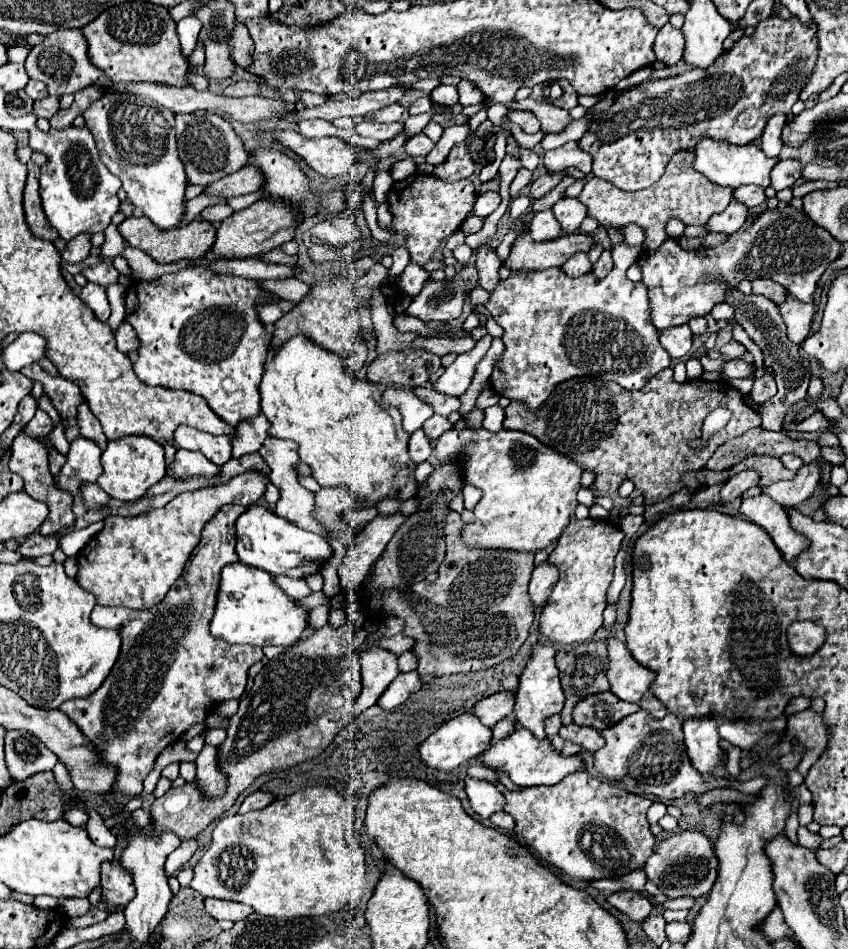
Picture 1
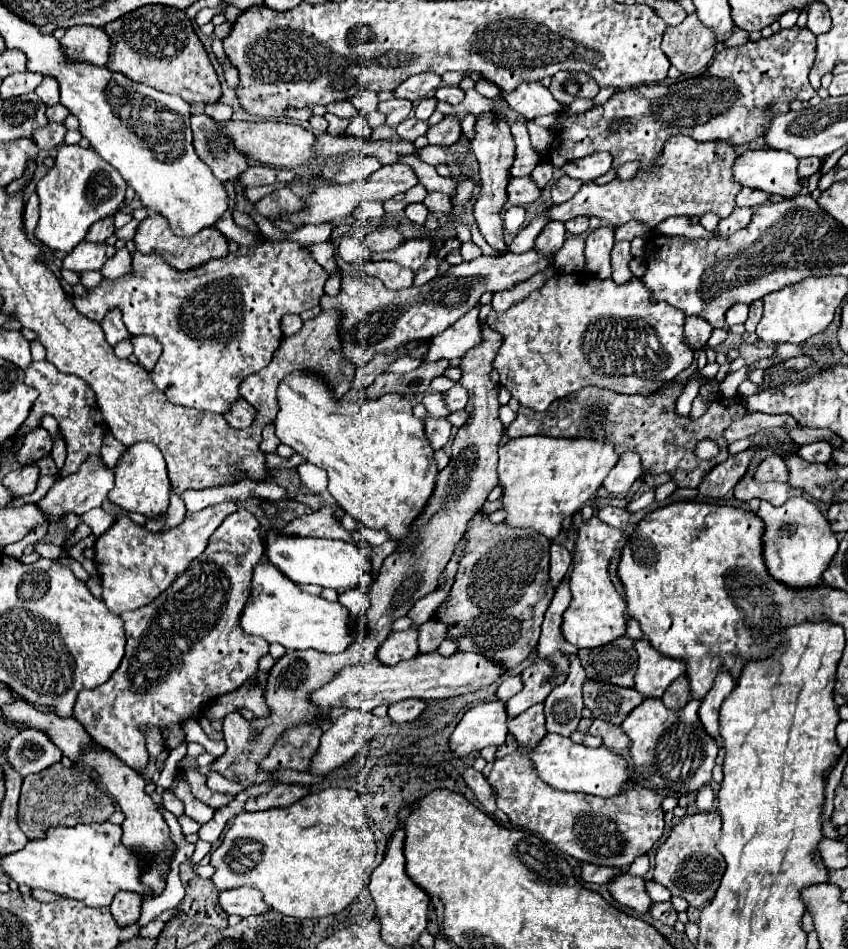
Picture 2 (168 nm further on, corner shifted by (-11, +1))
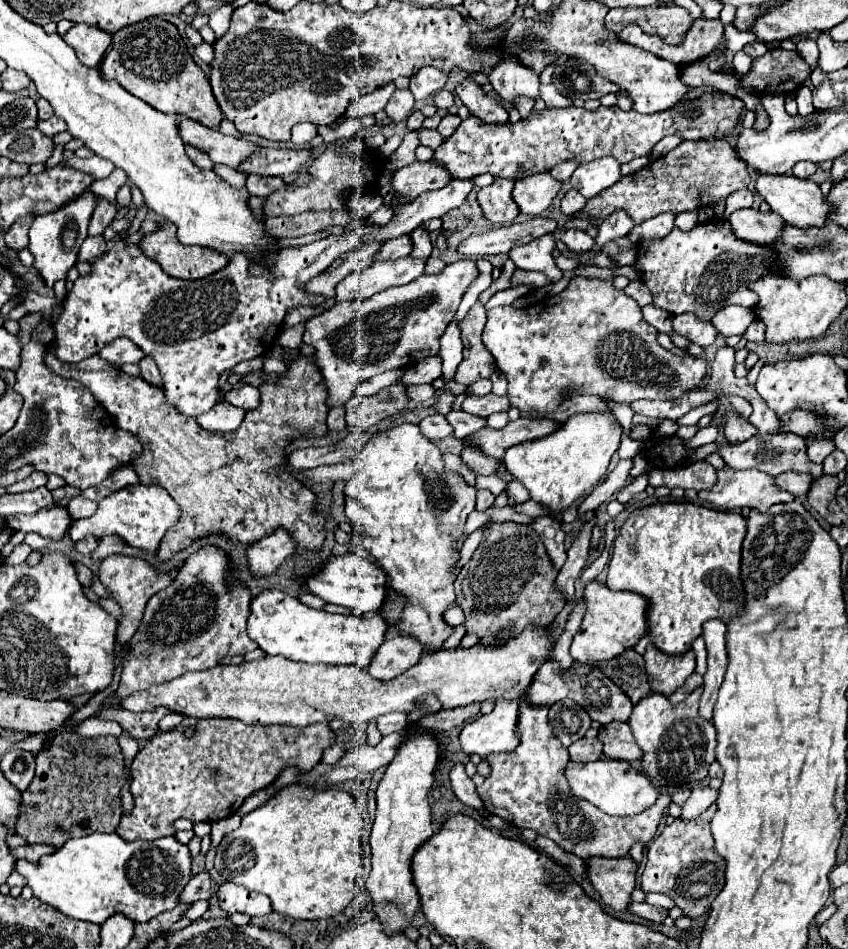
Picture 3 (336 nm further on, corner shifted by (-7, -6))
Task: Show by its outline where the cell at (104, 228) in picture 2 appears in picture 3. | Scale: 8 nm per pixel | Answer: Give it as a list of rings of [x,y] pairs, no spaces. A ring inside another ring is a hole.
[[[100,198],[100,204],[96,206],[96,210],[92,214],[88,234],[90,236],[102,236],[106,226],[110,226],[110,222],[114,220],[114,216],[116,216],[116,206],[112,206],[108,200]]]

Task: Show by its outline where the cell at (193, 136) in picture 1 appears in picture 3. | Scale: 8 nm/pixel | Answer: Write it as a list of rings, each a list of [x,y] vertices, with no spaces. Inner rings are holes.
[[[186,146],[186,154],[198,168],[214,170],[214,162],[208,158],[208,154],[204,154],[202,150],[196,150],[196,146]]]

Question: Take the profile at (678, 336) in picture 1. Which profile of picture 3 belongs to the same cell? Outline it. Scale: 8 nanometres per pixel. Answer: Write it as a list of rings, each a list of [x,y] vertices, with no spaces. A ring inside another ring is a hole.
[[[680,314],[674,318],[674,332],[688,338],[690,342],[706,348],[714,342],[716,338],[716,328],[712,326],[712,322],[702,322],[698,320],[694,314]]]

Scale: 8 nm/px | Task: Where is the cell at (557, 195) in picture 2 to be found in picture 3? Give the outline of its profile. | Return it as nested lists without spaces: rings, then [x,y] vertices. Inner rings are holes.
[[[568,190],[566,192],[566,196],[562,198],[562,212],[564,214],[576,214],[576,212],[580,212],[582,208],[584,208],[584,204],[586,204],[586,198],[578,192],[578,190]]]

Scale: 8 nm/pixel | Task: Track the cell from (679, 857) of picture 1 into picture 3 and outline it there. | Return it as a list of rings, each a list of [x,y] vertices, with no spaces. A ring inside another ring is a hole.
[[[712,804],[694,820],[674,820],[666,826],[650,844],[646,852],[646,868],[640,878],[644,892],[660,892],[670,896],[684,916],[698,918],[710,910],[712,900],[724,886],[726,862],[714,850],[714,838],[710,834],[710,820],[716,812]]]

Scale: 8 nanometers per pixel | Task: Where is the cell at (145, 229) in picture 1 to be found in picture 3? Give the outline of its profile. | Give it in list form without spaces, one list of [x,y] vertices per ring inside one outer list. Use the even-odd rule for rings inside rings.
[[[160,222],[156,232],[150,232],[140,240],[140,248],[148,258],[156,260],[164,268],[166,274],[170,274],[174,278],[182,278],[182,280],[200,280],[204,276],[210,276],[210,274],[222,270],[228,262],[228,256],[220,254],[218,250],[208,250],[204,246],[180,244],[176,238],[176,226],[172,222],[164,222],[164,224]]]

